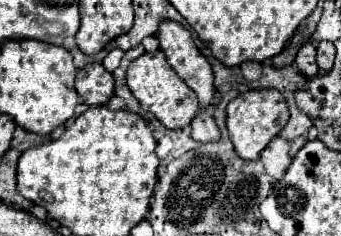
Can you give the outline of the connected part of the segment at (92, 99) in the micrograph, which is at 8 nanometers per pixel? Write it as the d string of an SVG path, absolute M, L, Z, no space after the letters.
M88 63L76 73L76 91L86 105L104 105L114 93L114 77L102 63Z

